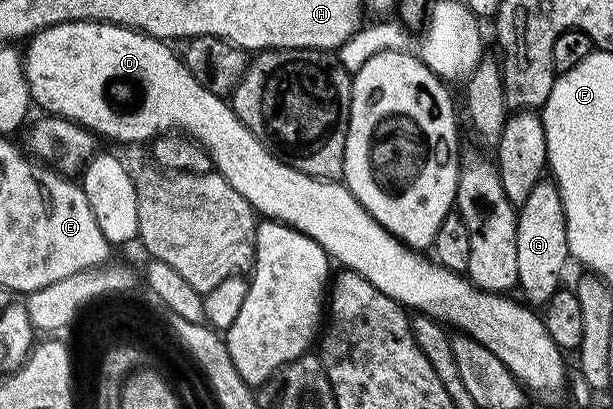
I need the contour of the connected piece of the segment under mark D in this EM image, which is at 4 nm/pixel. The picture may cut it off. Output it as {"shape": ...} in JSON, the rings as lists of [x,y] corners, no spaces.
{"shape":[[[80,20],[70,24],[56,24],[35,32],[28,37],[23,48],[23,63],[25,77],[29,83],[29,95],[32,103],[37,104],[45,114],[61,116],[73,120],[82,127],[88,128],[94,136],[109,140],[118,140],[121,144],[141,144],[152,142],[162,134],[169,134],[172,128],[178,128],[178,133],[187,134],[188,139],[204,148],[209,155],[212,167],[220,172],[223,178],[253,207],[254,212],[266,220],[275,220],[278,224],[301,232],[311,238],[329,256],[330,261],[341,263],[342,269],[357,272],[371,286],[375,286],[387,298],[406,310],[422,316],[431,316],[434,320],[458,333],[470,336],[479,342],[530,393],[557,392],[565,384],[565,360],[562,349],[551,342],[551,334],[547,334],[547,326],[540,315],[537,316],[532,307],[526,306],[520,299],[500,292],[484,292],[476,288],[460,272],[452,272],[436,260],[420,251],[408,248],[402,240],[397,240],[367,210],[355,197],[349,193],[344,183],[333,178],[308,176],[291,165],[283,163],[273,155],[243,126],[241,119],[234,114],[232,107],[222,97],[211,94],[185,69],[184,59],[172,52],[170,45],[144,32],[136,32],[134,28],[120,28],[118,24],[100,24],[94,20]]]}

